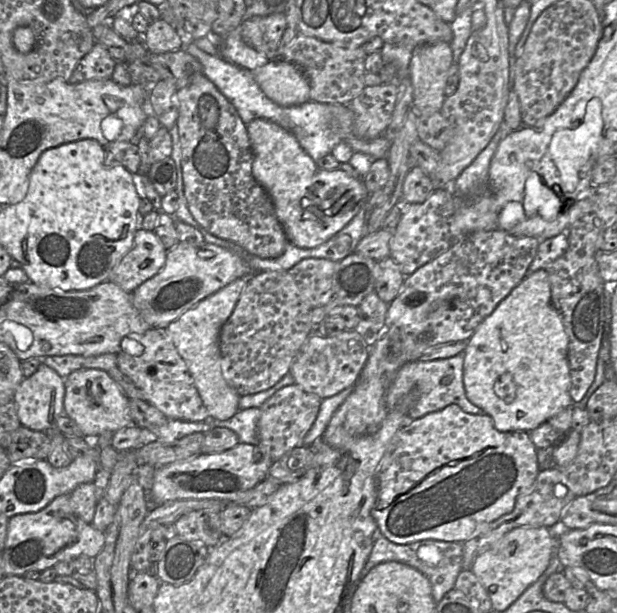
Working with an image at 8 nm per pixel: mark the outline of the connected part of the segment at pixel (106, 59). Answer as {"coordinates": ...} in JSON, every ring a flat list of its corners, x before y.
{"coordinates":[[96,42,93,49,76,66,69,82,79,84,86,81,111,79,117,62,107,49]]}

